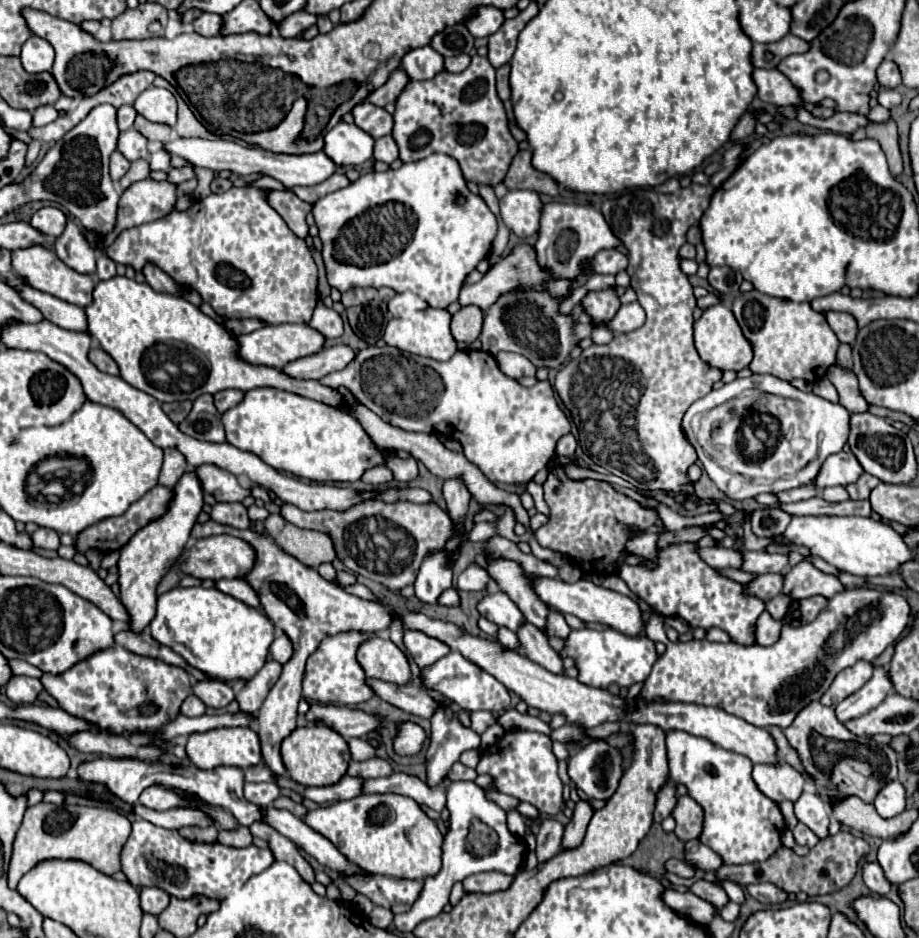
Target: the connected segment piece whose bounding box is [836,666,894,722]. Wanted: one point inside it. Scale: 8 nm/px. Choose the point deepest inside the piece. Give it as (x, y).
(874, 691)

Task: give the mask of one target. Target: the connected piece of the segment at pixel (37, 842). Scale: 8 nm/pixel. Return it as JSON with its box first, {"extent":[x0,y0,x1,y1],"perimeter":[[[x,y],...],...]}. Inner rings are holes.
{"extent":[8,802,132,888],"perimeter":[[[40,802],[30,806],[24,814],[24,822],[14,840],[14,854],[8,870],[8,886],[16,888],[20,878],[32,870],[38,862],[50,858],[82,860],[92,864],[96,870],[112,876],[120,872],[120,854],[132,832],[130,820],[112,810],[96,806],[72,806],[72,804],[48,804]]]}

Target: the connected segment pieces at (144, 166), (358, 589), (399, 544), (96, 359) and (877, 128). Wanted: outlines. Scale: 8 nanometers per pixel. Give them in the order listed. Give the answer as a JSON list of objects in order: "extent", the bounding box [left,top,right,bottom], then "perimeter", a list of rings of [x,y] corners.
[{"extent":[118,160,150,190],"perimeter":[[[136,160],[136,162],[132,162],[130,170],[126,172],[126,176],[118,182],[118,186],[120,186],[120,190],[126,190],[126,188],[132,186],[134,182],[140,182],[140,180],[148,178],[148,174],[150,174],[148,162],[146,162],[146,160]]]},{"extent":[342,584,382,602],"perimeter":[[[354,584],[354,586],[342,586],[348,594],[354,594],[358,598],[366,598],[366,600],[372,600],[372,602],[382,602],[380,598],[376,598],[364,584]]]},{"extent":[280,502,458,590],"perimeter":[[[358,502],[352,508],[340,510],[316,510],[304,512],[296,506],[284,504],[280,512],[288,522],[298,528],[318,530],[332,538],[338,558],[344,562],[348,570],[354,574],[366,576],[374,582],[380,582],[392,590],[402,590],[412,584],[422,558],[430,550],[440,550],[446,546],[450,538],[458,538],[456,524],[436,502],[414,504],[414,502]]]},{"extent":[88,346,118,374],"perimeter":[[[94,346],[94,348],[88,352],[88,358],[90,358],[90,362],[92,362],[100,372],[106,372],[106,374],[118,374],[116,362],[114,362],[100,346]]]},{"extent":[852,118,902,176],"perimeter":[[[890,118],[888,122],[870,122],[868,126],[862,126],[858,128],[854,134],[852,134],[854,140],[860,140],[860,138],[874,138],[880,142],[886,158],[888,158],[888,166],[890,166],[890,172],[894,176],[898,176],[902,172],[902,154],[900,154],[900,144],[898,144],[898,126],[896,122]]]}]

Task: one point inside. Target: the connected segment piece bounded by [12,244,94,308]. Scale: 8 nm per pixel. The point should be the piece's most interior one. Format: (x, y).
(40, 266)

